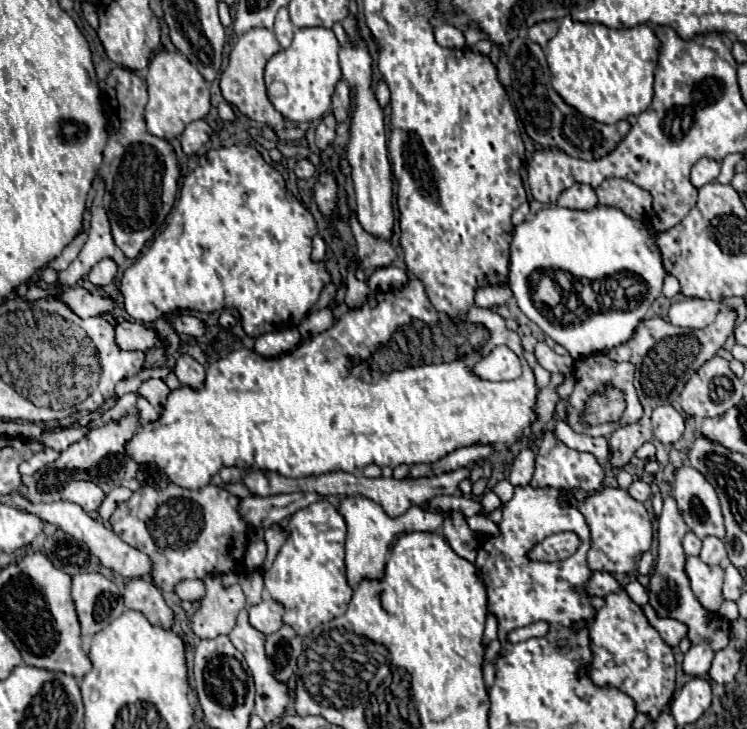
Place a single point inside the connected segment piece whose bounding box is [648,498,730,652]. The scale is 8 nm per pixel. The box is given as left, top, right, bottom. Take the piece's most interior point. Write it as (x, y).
(669, 593)

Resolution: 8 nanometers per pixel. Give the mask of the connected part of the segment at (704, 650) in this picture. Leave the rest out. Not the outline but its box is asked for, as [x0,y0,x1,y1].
[682,646,714,678]

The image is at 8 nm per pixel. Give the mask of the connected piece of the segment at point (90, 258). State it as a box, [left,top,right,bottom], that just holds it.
[58,200,116,286]

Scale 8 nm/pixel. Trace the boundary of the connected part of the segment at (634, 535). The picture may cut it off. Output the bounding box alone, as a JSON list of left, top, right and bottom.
[576,488,652,574]

